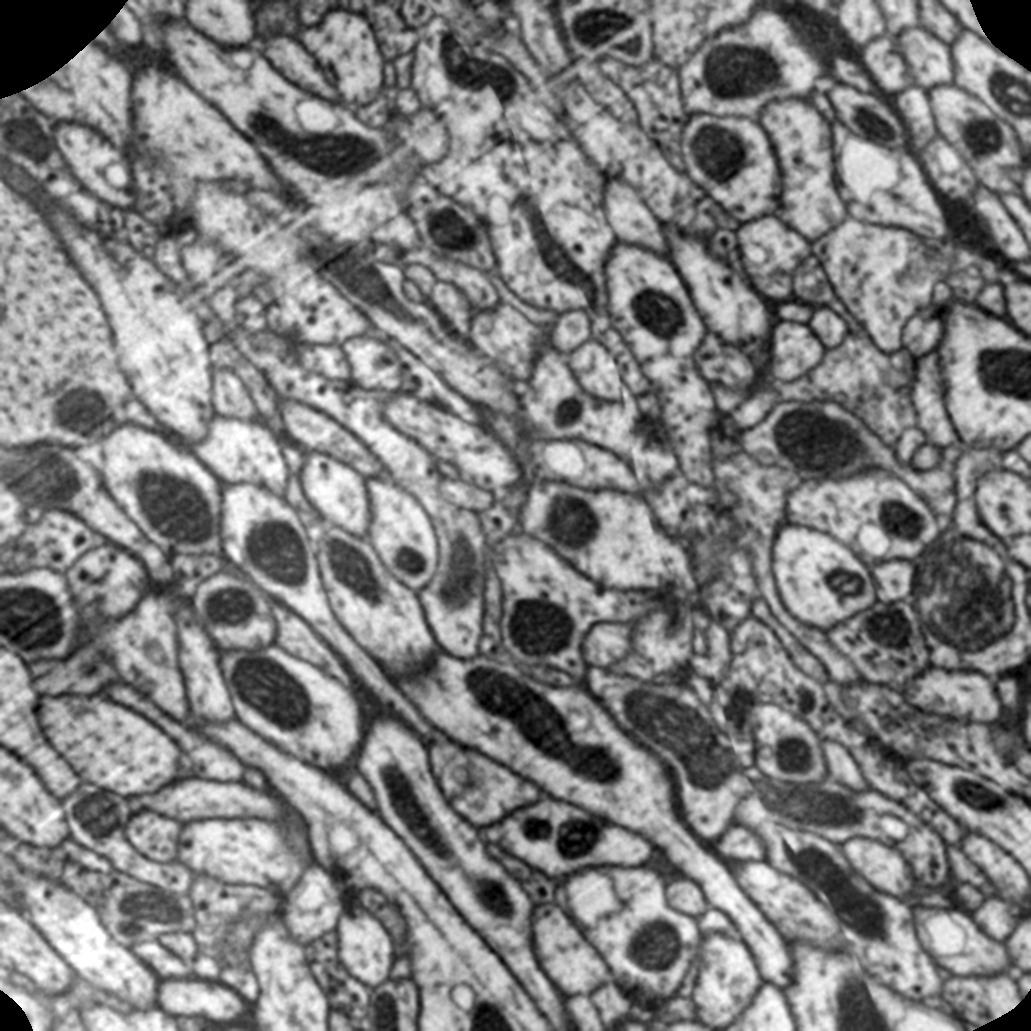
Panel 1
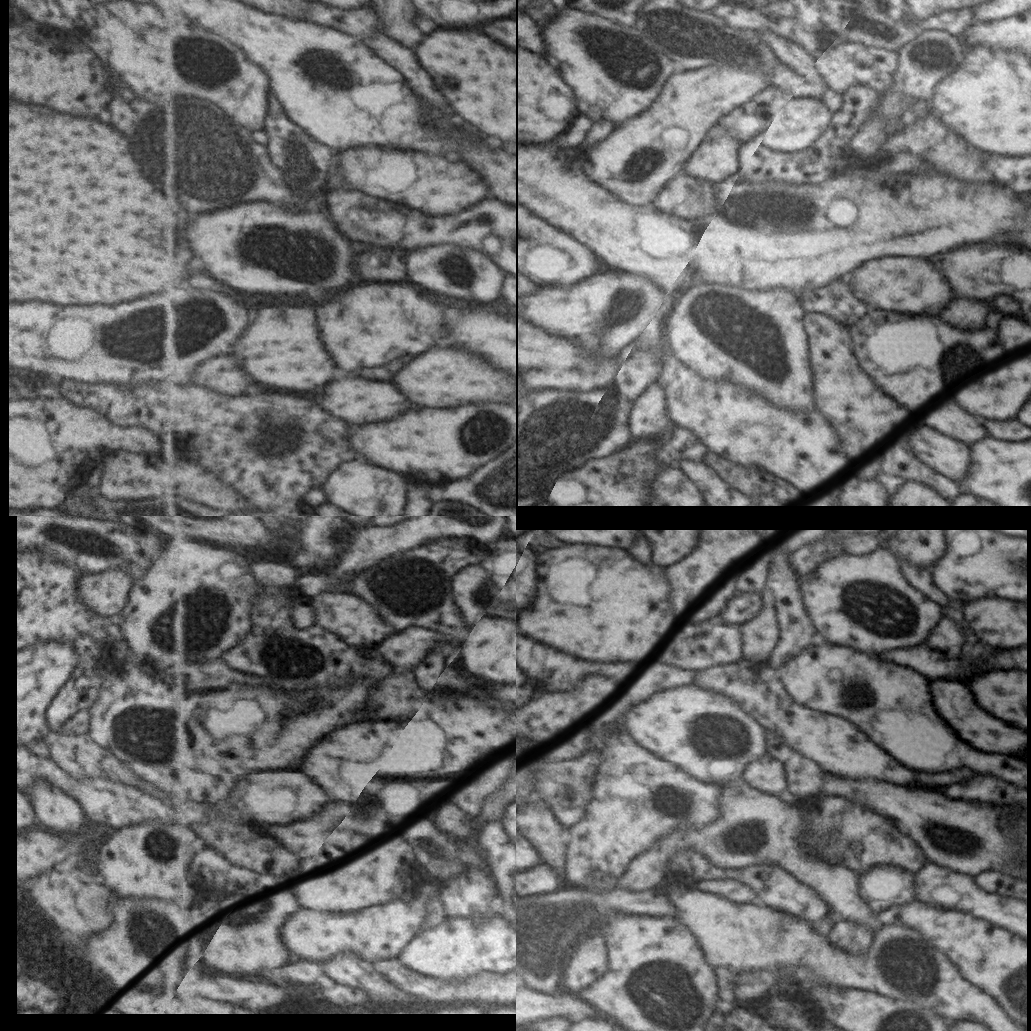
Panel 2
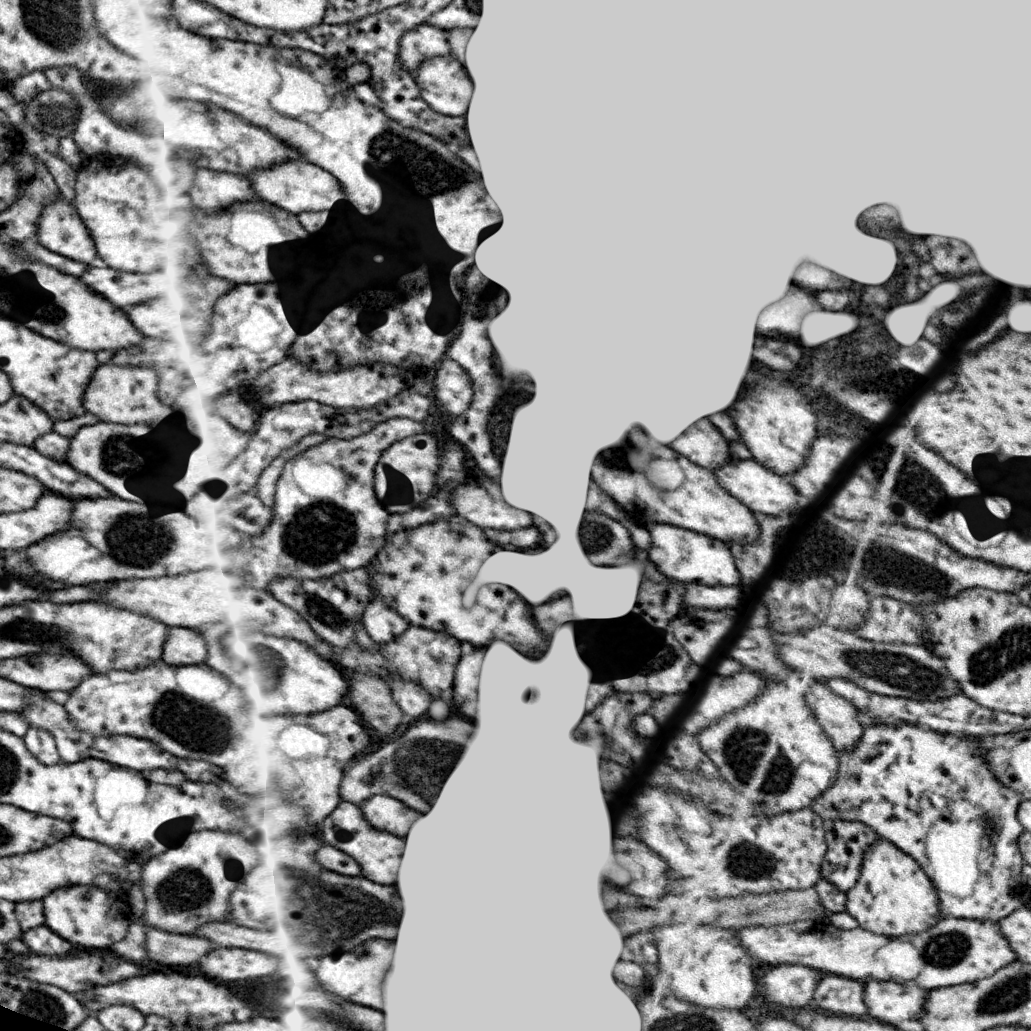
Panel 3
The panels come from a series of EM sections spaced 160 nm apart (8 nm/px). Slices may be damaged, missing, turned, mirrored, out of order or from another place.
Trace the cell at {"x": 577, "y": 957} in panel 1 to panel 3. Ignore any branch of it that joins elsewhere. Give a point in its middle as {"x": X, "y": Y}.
{"x": 298, "y": 187}

